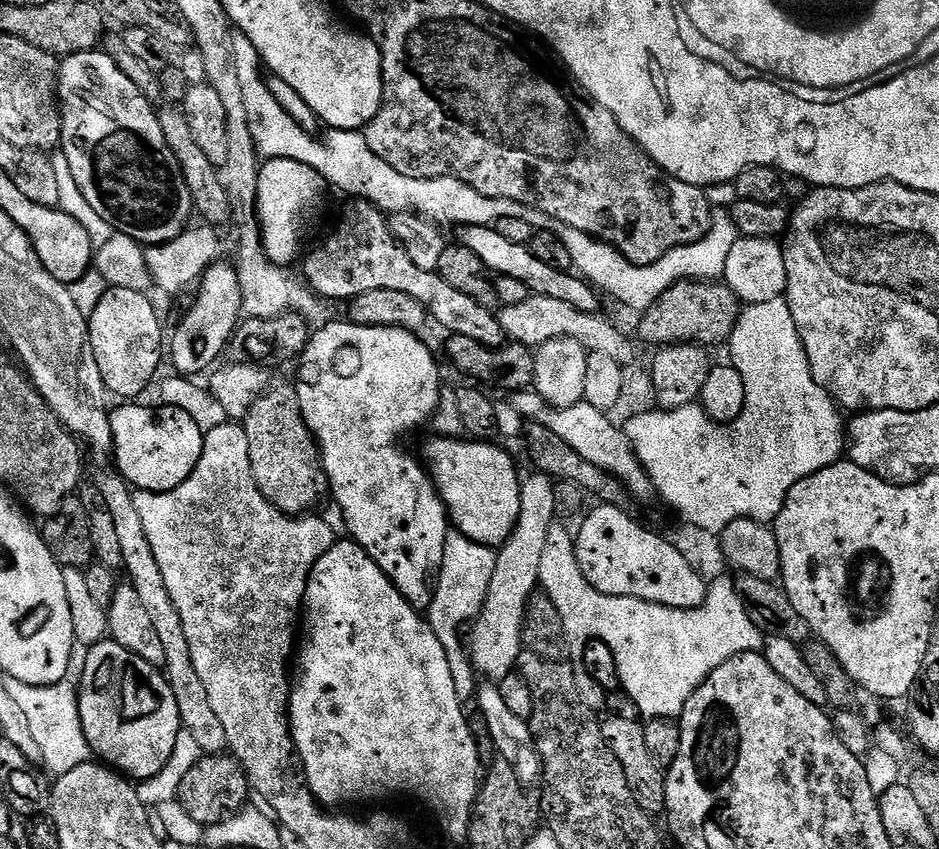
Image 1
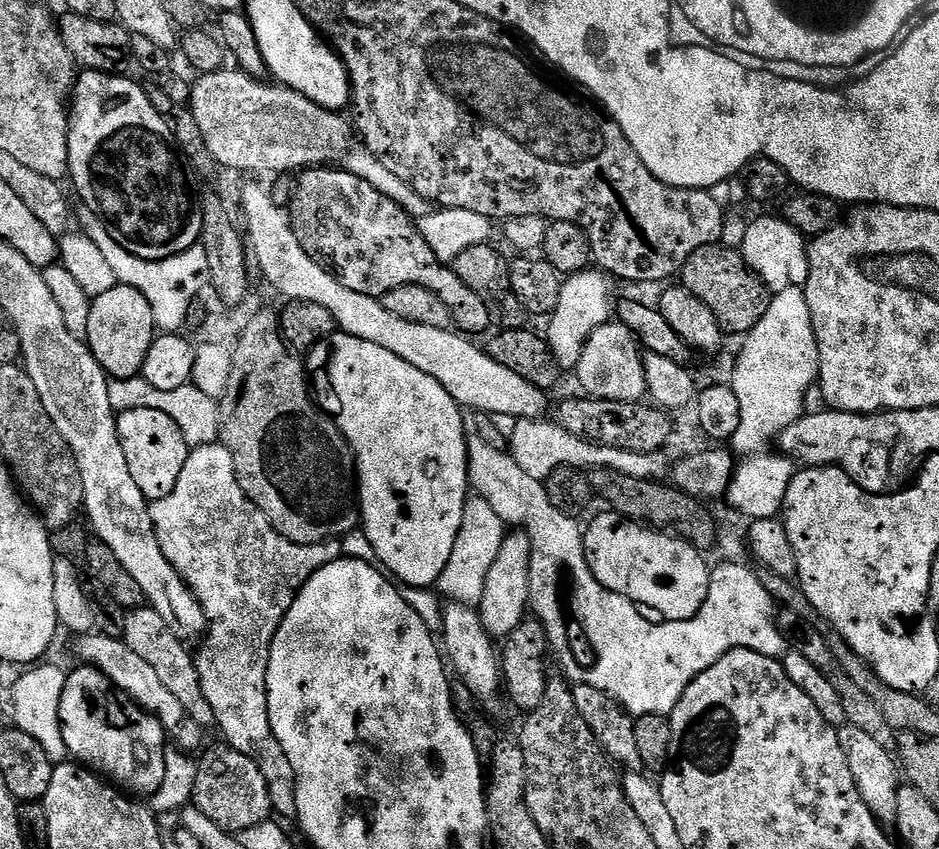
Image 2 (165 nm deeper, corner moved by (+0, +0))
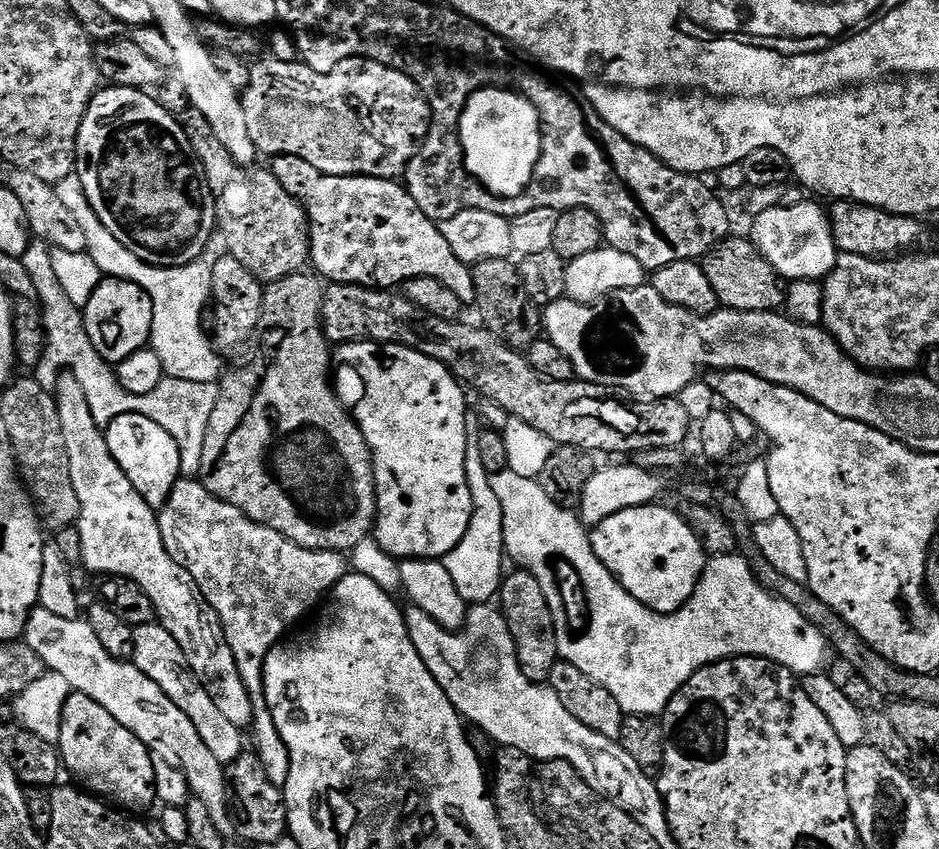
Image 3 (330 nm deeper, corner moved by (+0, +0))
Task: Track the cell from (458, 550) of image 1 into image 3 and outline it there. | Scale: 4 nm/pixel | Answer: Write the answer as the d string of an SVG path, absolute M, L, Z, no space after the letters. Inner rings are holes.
M470 410L466 416L467 450L466 474L467 485L470 486L472 502L472 518L462 542L443 557L442 563L446 566L454 584L465 598L472 597L475 603L489 603L499 593L504 577L502 562L504 563L504 527L502 526L502 506L493 490L491 475L481 464L478 447L478 434L482 431L482 422L479 415Z

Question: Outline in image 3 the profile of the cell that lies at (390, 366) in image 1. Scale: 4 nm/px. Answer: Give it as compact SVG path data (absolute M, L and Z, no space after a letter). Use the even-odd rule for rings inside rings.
M359 340L357 344L342 344L335 349L334 360L337 365L349 364L356 368L360 375L360 380L364 383L364 393L360 396L360 401L354 407L356 424L362 430L366 442L372 451L372 465L376 467L376 522L374 525L374 537L380 544L382 551L397 561L402 560L440 560L450 554L452 550L463 540L463 536L470 526L472 518L472 502L470 486L467 485L466 474L466 450L467 432L466 416L470 411L470 405L464 401L465 389L461 381L452 374L452 369L446 367L442 362L430 358L413 348L407 348L405 344L378 344L371 340Z

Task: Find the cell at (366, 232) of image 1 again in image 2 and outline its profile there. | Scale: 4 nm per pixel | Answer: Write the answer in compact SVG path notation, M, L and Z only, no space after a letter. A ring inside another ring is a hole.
M313 166L297 176L287 205L294 234L302 242L302 250L336 276L342 286L377 298L394 290L394 286L426 286L450 306L452 323L461 333L484 332L493 327L482 298L430 250L426 238L416 229L416 220L398 202L340 166Z

